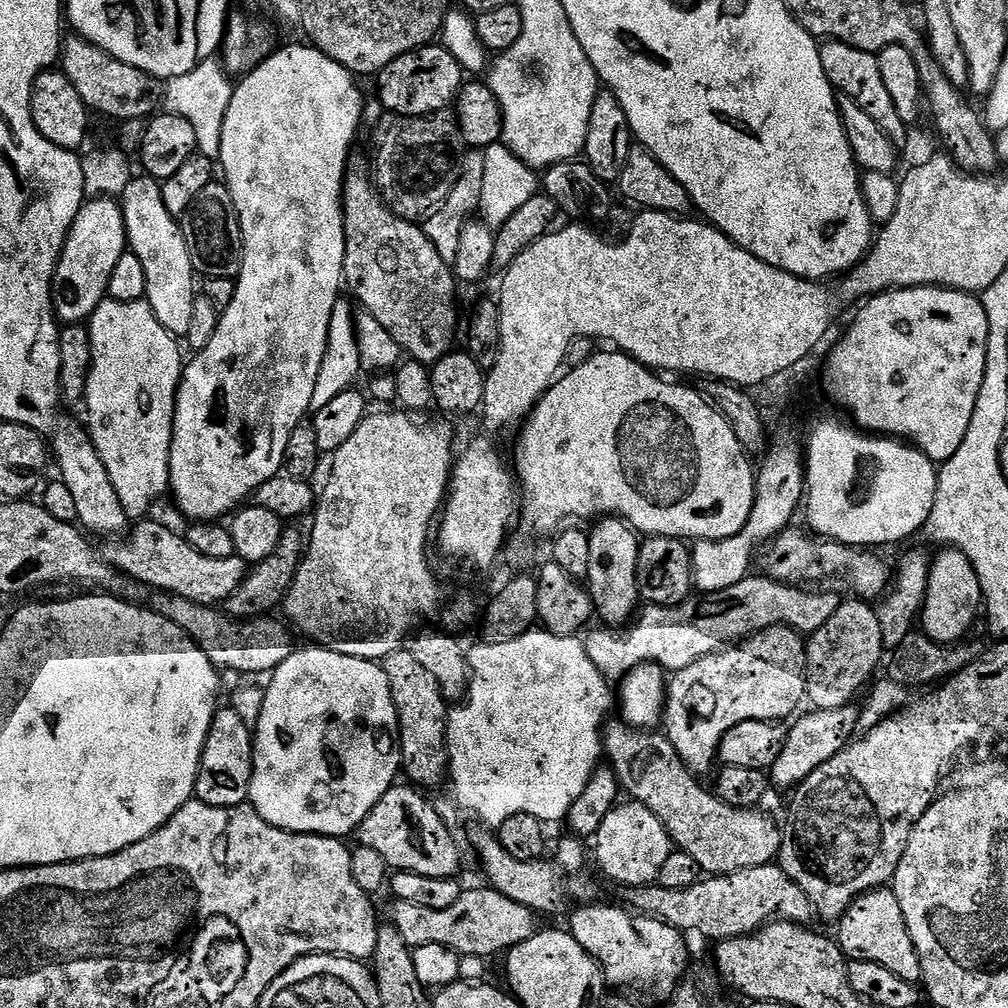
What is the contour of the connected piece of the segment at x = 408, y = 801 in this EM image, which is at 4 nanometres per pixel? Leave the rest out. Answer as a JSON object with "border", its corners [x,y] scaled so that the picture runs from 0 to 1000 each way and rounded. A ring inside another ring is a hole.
{"border":[[[409,780],[397,781],[388,782],[379,796],[375,796],[375,800],[363,808],[355,822],[356,836],[379,847],[386,862],[393,865],[419,867],[423,871],[451,870],[456,861],[456,841],[447,823],[440,818],[432,800],[420,790],[420,785]]]}

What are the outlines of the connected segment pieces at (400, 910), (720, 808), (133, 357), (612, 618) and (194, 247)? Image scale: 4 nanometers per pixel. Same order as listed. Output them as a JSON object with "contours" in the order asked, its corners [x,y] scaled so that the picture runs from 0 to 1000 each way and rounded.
{"contours":[[[[487,879],[457,884],[454,895],[442,899],[442,903],[426,903],[423,899],[411,899],[408,895],[390,892],[387,915],[403,931],[408,941],[415,938],[442,938],[458,948],[489,950],[503,945],[505,940],[522,935],[534,924],[533,906],[522,899],[502,891]]],[[[604,713],[597,723],[597,746],[602,757],[611,765],[616,783],[623,786],[628,795],[639,798],[657,815],[665,827],[668,838],[674,844],[685,847],[692,855],[695,866],[707,869],[723,869],[732,863],[744,863],[748,859],[760,859],[767,856],[774,847],[776,821],[769,817],[753,801],[729,802],[714,794],[709,785],[697,782],[695,775],[680,762],[677,752],[663,735],[662,729],[651,724],[628,722],[618,713]]],[[[106,296],[95,305],[89,314],[91,330],[91,366],[87,376],[85,406],[87,417],[85,424],[117,486],[117,498],[129,514],[143,514],[148,511],[151,499],[159,491],[168,487],[169,481],[169,442],[171,441],[171,424],[175,410],[175,389],[179,385],[181,356],[176,334],[163,326],[161,319],[153,315],[153,308],[146,297],[137,300],[117,300]]],[[[600,512],[592,515],[588,520],[591,521],[585,524],[583,528],[585,534],[585,565],[583,566],[581,582],[587,594],[590,610],[594,614],[596,611],[599,614],[596,616],[600,620],[619,621],[632,610],[637,599],[633,579],[633,554],[637,536],[631,525],[625,523],[622,516],[617,516],[613,512]]],[[[211,181],[192,196],[188,208],[179,218],[179,226],[185,236],[185,248],[188,248],[188,260],[199,275],[228,276],[233,278],[240,268],[242,259],[242,237],[238,227],[238,217],[232,204],[232,196],[226,184]]]]}

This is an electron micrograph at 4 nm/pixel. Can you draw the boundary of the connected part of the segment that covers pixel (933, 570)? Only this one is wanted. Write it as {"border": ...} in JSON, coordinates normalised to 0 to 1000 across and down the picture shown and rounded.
{"border":[[[938,543],[928,549],[925,562],[922,565],[921,587],[918,589],[915,606],[915,627],[927,637],[935,640],[948,640],[957,634],[956,631],[964,623],[968,610],[973,610],[974,592],[972,590],[972,574],[958,550],[954,550],[951,544]]]}

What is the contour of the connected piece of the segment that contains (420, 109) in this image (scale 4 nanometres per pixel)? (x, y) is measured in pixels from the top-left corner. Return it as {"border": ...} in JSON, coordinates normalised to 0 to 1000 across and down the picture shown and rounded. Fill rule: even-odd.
{"border":[[[439,46],[416,48],[399,58],[391,58],[387,65],[375,72],[377,103],[390,115],[426,115],[441,110],[456,93],[462,72],[456,63]]]}

